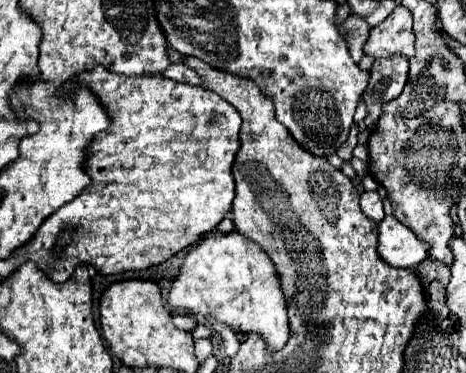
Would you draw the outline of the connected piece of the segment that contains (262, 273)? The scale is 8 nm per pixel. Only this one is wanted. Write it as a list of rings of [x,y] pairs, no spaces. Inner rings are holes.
[[[239,232],[225,236],[203,236],[195,246],[173,282],[169,292],[169,306],[207,320],[219,320],[233,332],[257,332],[269,352],[281,350],[289,340],[289,322],[285,296],[279,286],[279,274],[269,262],[269,256]]]

